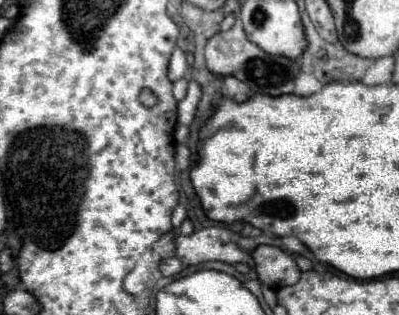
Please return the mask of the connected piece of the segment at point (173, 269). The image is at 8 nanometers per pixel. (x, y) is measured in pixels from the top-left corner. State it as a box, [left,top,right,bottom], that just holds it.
[160,258,182,276]

